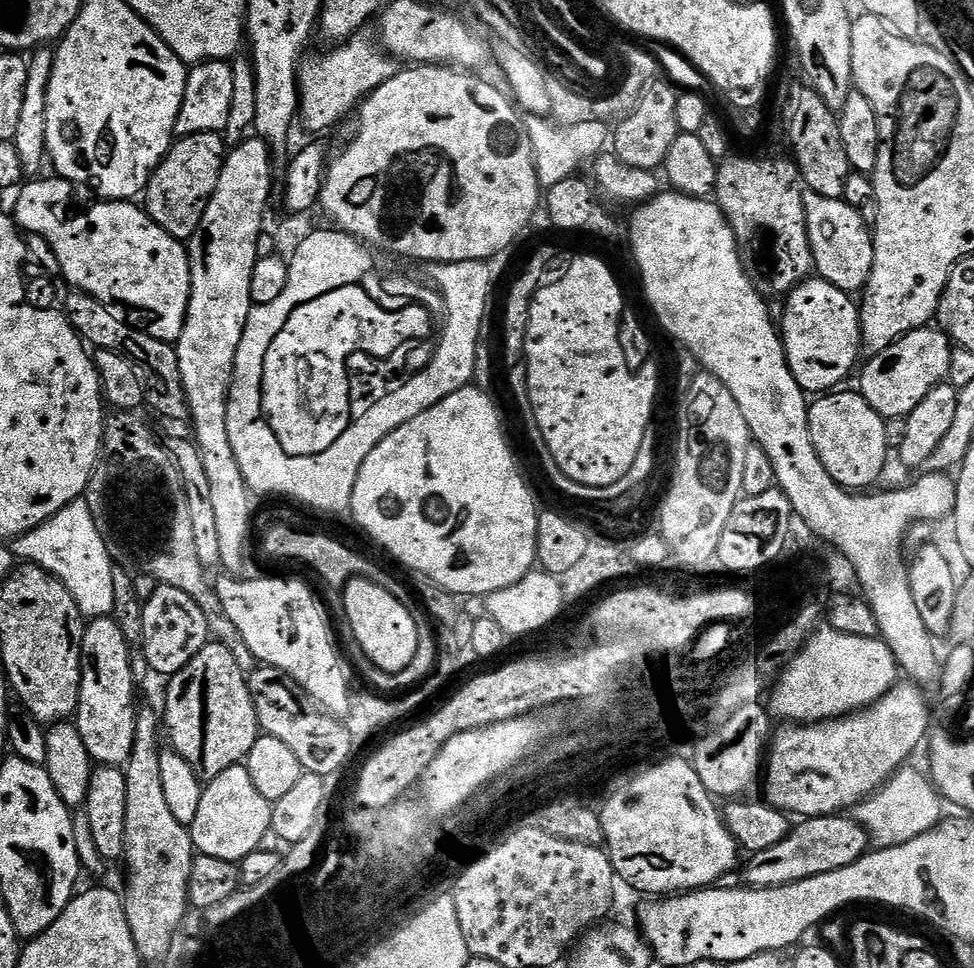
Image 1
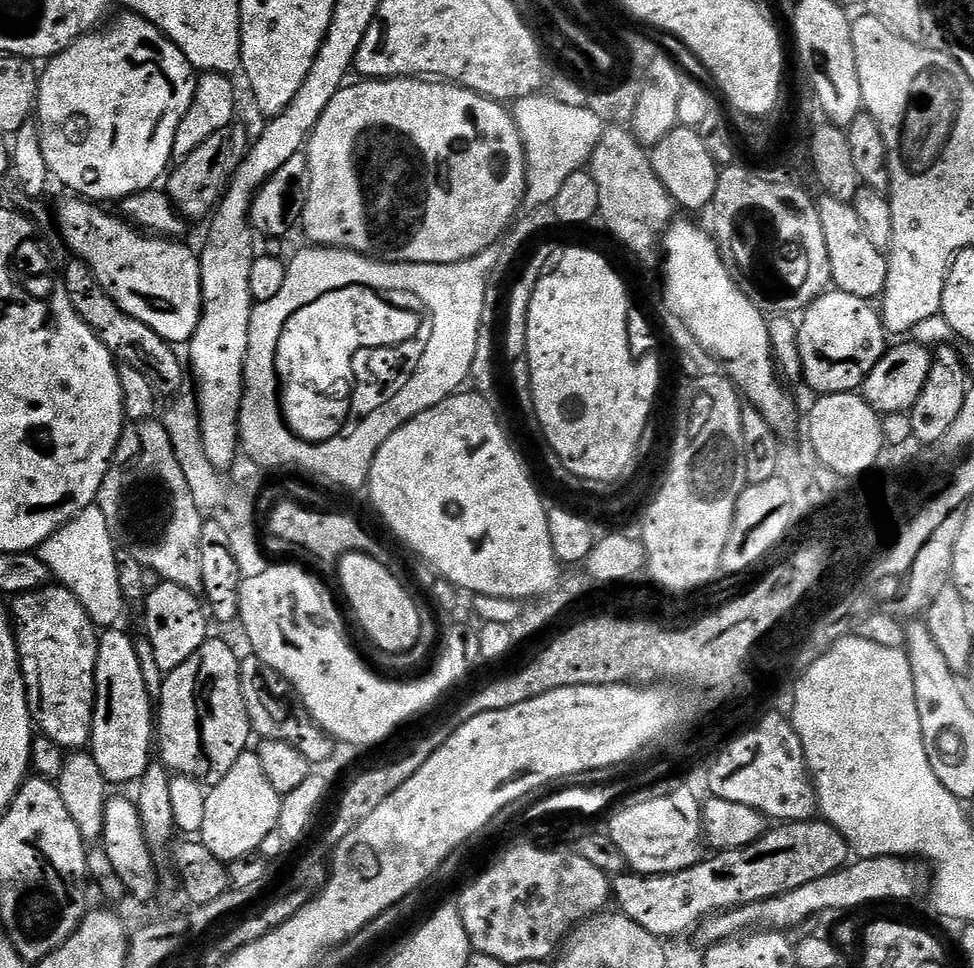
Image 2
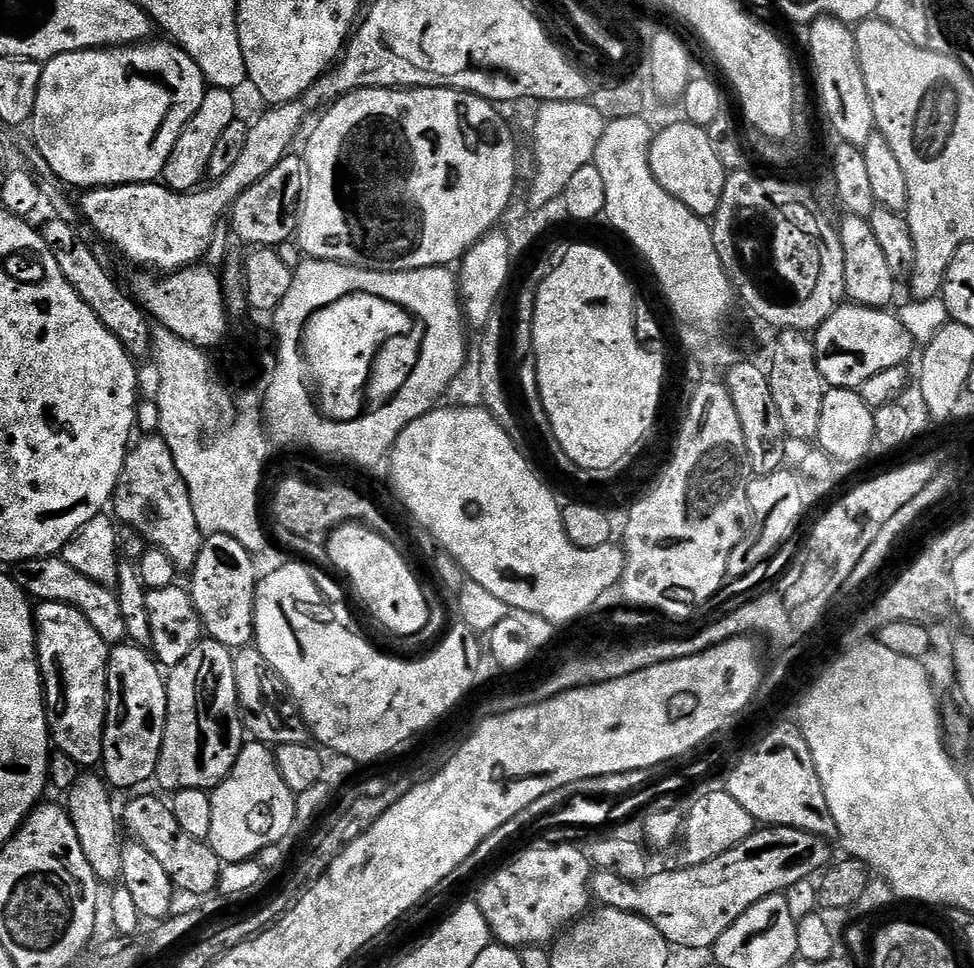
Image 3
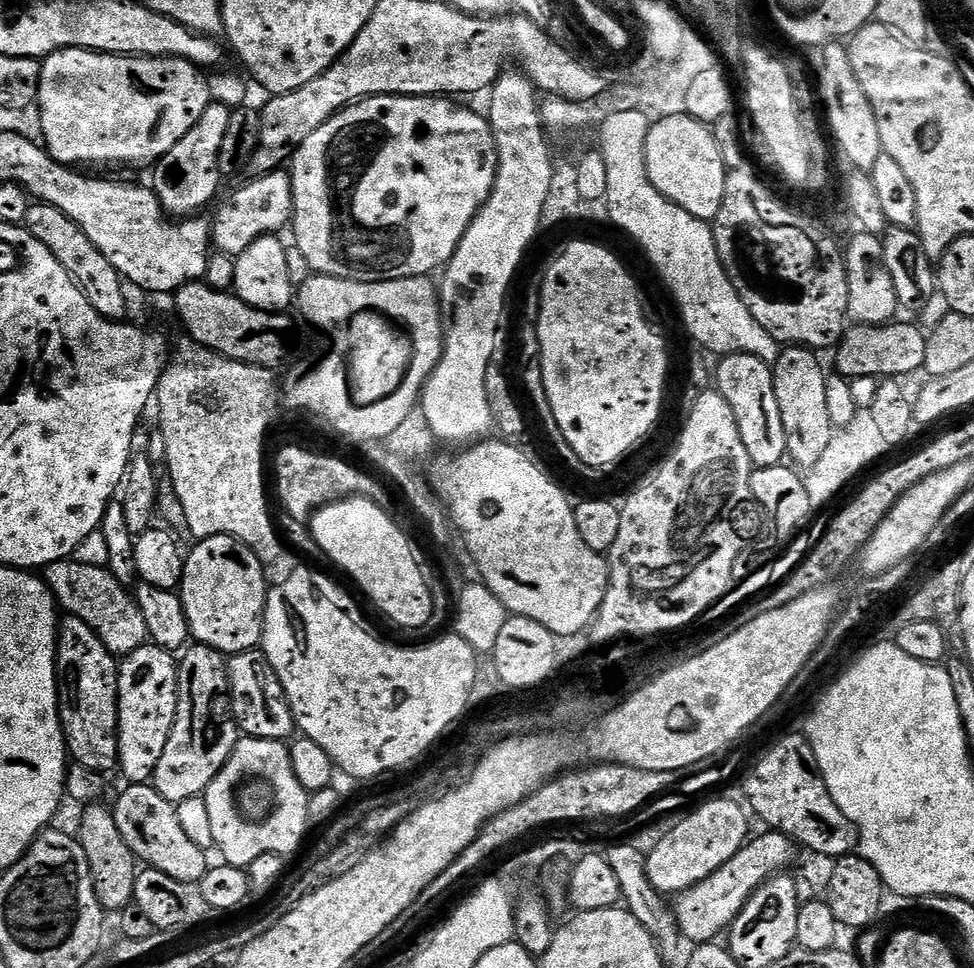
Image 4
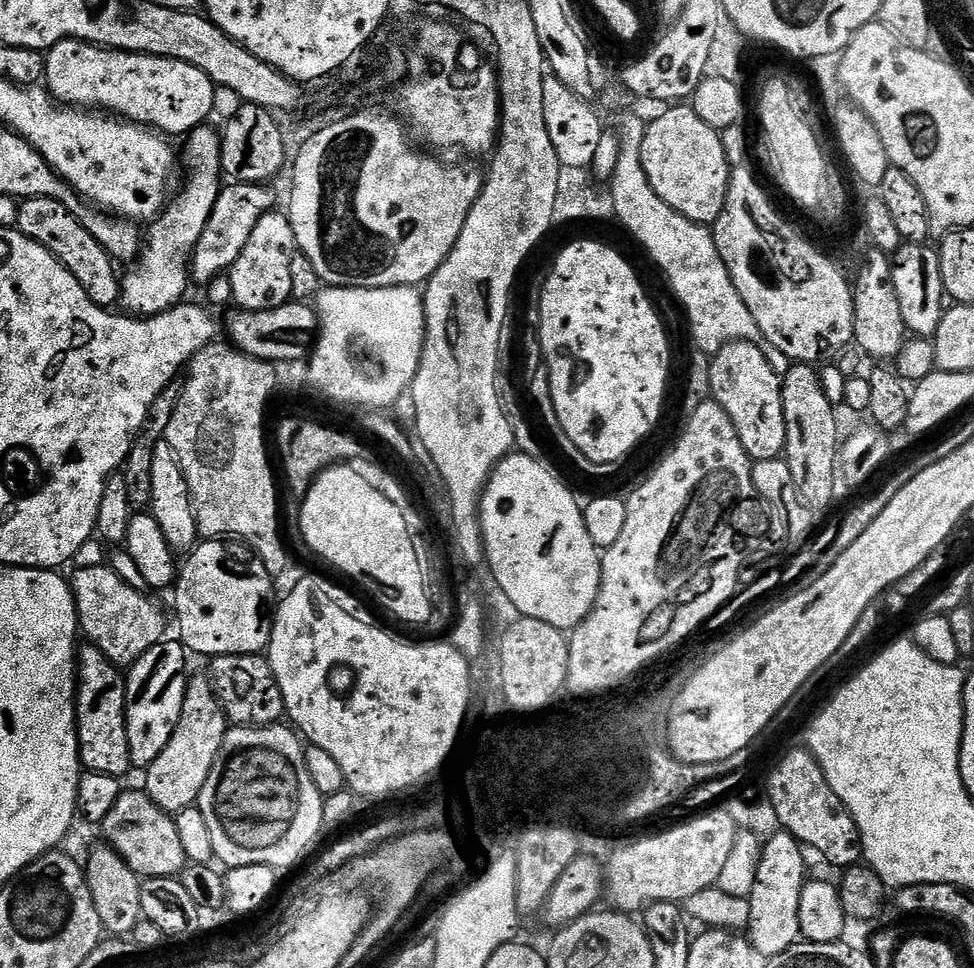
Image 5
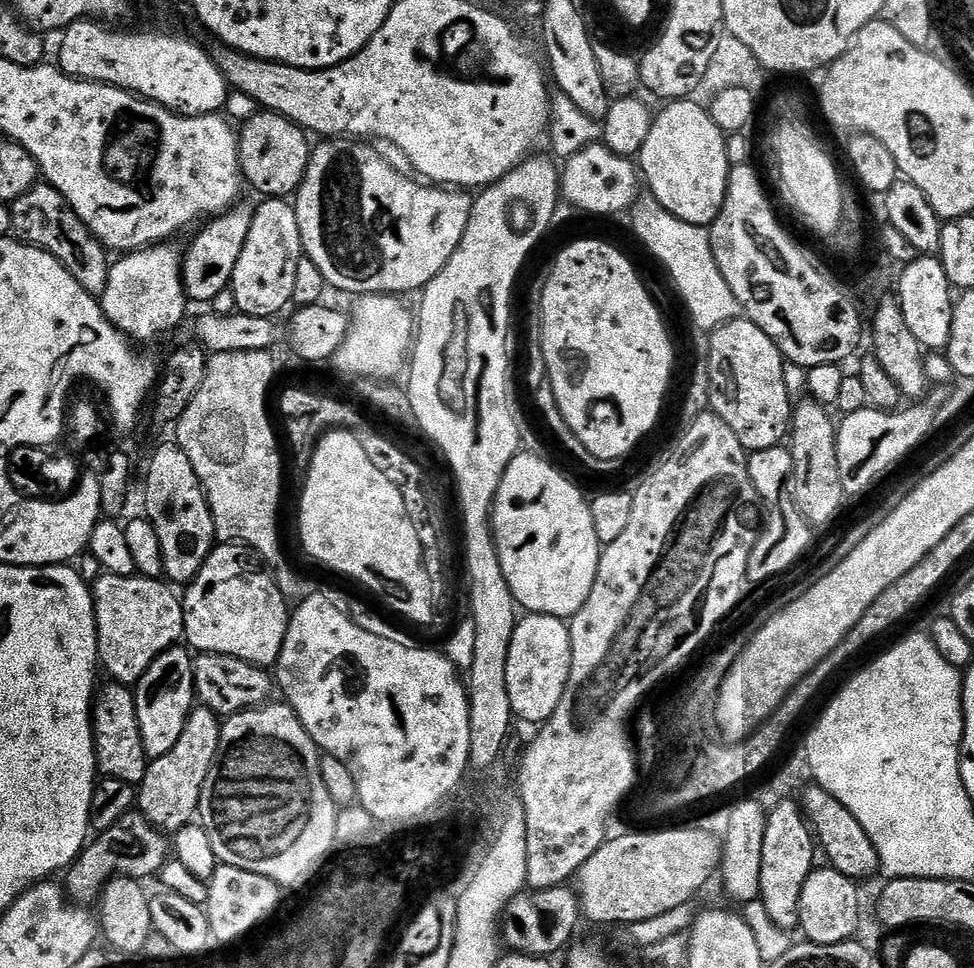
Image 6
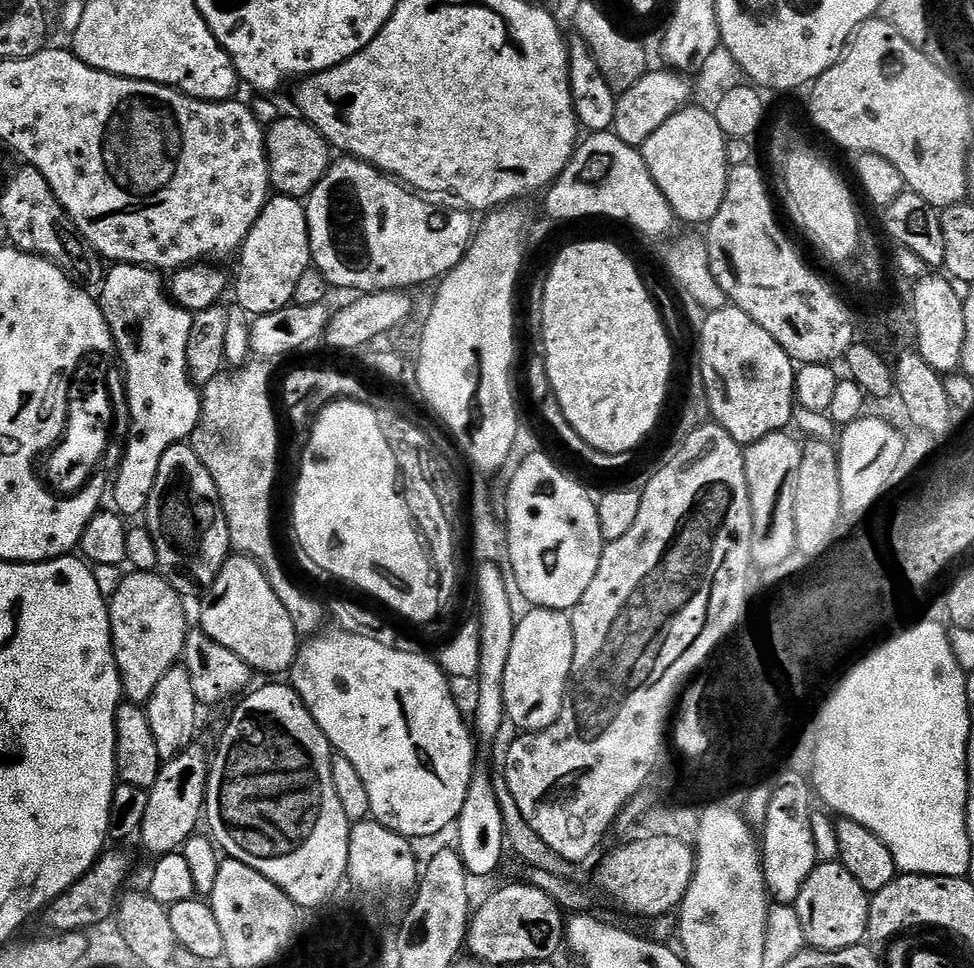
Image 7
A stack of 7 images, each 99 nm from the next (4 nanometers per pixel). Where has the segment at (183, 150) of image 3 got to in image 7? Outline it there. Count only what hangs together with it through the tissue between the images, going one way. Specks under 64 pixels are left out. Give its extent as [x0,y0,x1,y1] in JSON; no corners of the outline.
[98,263,201,518]

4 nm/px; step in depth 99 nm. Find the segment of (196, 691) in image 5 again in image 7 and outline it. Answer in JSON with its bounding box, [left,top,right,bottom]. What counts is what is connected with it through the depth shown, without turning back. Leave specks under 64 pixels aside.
[139,746,209,858]

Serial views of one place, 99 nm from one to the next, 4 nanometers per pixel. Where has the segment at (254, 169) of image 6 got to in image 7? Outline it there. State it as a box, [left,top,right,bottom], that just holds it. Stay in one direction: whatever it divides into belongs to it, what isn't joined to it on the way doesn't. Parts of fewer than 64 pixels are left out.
[264,115,334,198]

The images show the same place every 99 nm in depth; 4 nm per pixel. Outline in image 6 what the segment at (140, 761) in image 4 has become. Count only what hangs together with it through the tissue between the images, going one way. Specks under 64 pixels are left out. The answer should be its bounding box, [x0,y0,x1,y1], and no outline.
[134,647,196,761]

